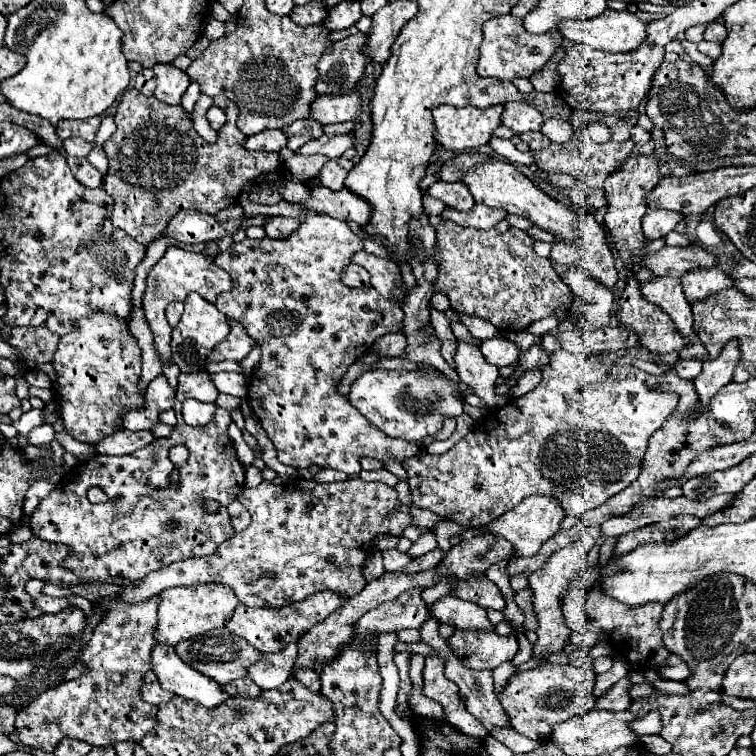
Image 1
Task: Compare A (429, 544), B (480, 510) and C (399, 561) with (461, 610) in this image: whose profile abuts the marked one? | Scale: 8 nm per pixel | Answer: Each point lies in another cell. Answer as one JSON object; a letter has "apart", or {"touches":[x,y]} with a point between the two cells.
{"A":"apart","B":"apart","C":"apart"}

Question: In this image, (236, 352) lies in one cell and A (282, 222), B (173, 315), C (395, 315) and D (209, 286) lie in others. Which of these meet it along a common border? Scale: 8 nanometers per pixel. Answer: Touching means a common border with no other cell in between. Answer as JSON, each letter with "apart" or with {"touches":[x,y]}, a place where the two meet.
{"A":"apart","B":"apart","C":{"touches":[244,330]},"D":"apart"}

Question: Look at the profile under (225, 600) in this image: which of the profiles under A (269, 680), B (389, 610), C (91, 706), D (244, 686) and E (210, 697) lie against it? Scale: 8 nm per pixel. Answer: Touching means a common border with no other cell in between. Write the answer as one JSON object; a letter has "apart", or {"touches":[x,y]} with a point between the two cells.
{"A":"apart","B":"apart","C":{"touches":[155,621]},"D":"apart","E":{"touches":[165,644]}}

